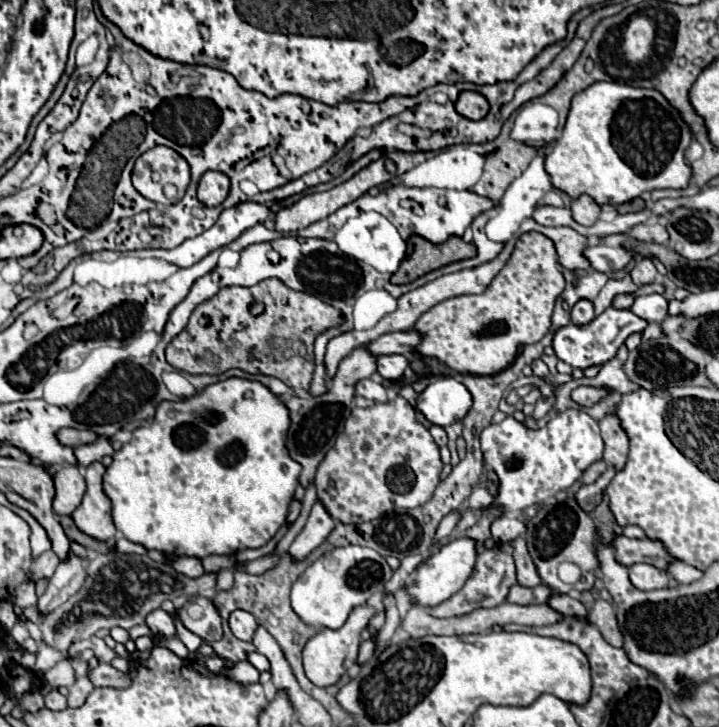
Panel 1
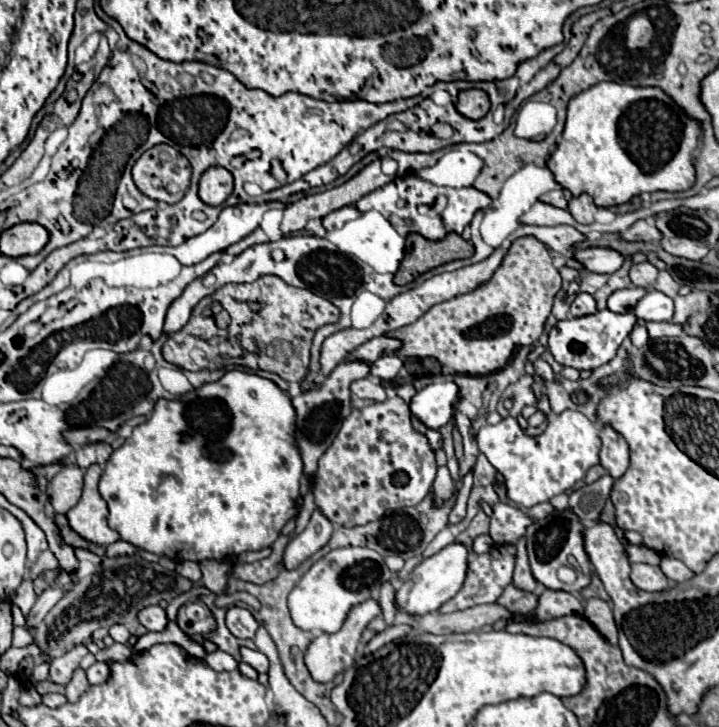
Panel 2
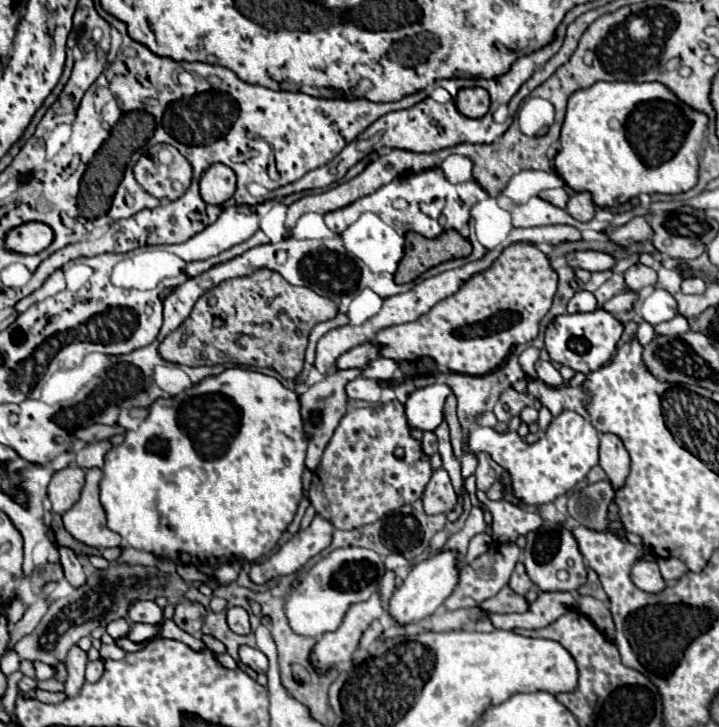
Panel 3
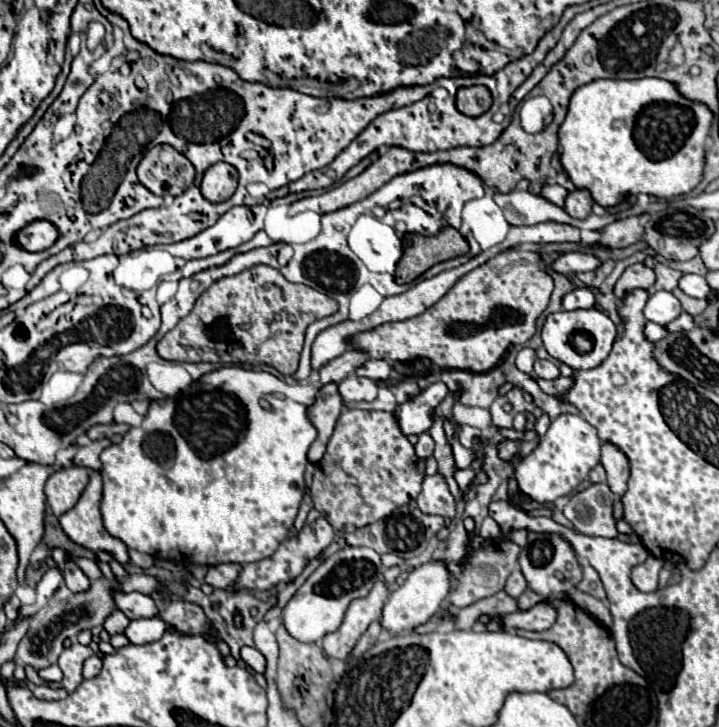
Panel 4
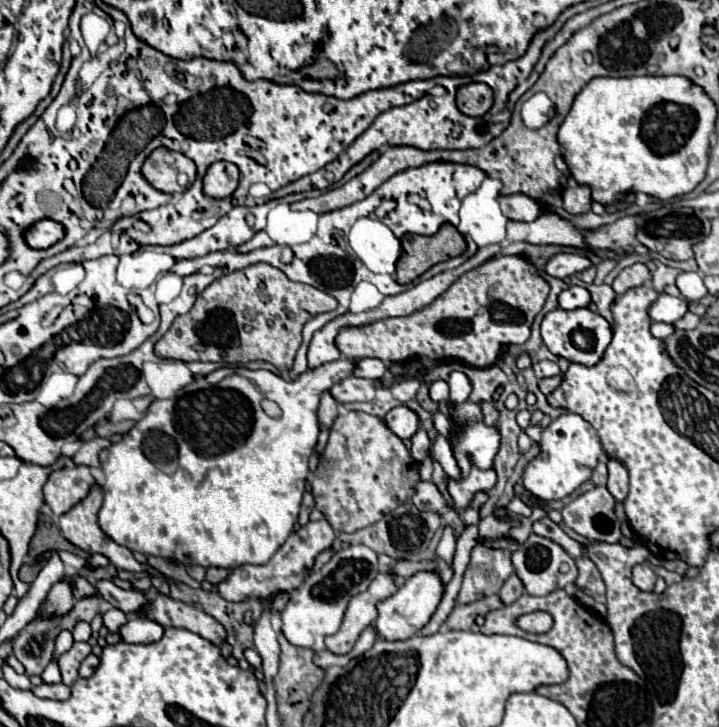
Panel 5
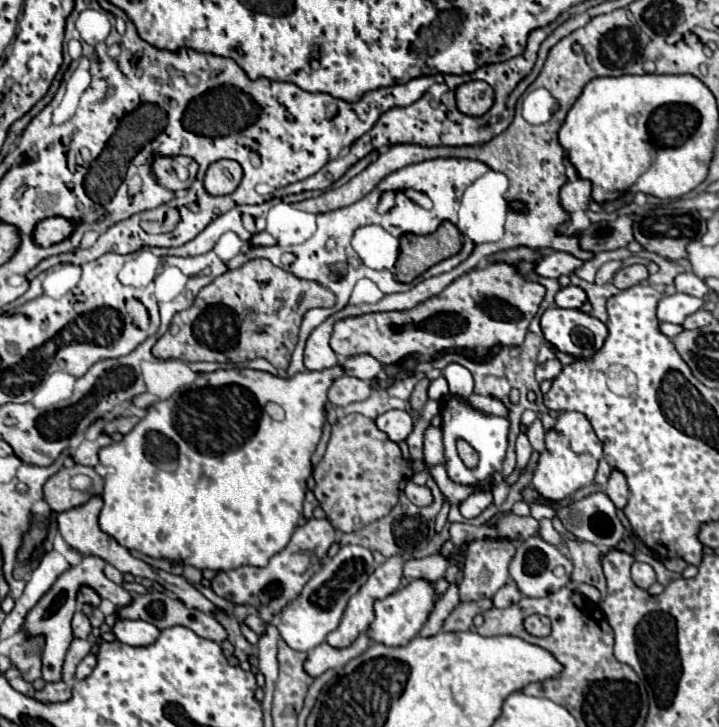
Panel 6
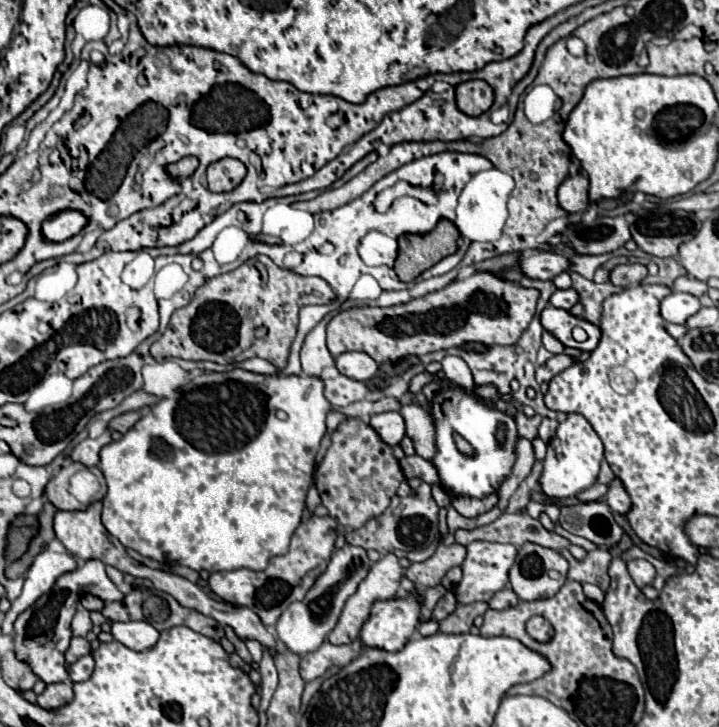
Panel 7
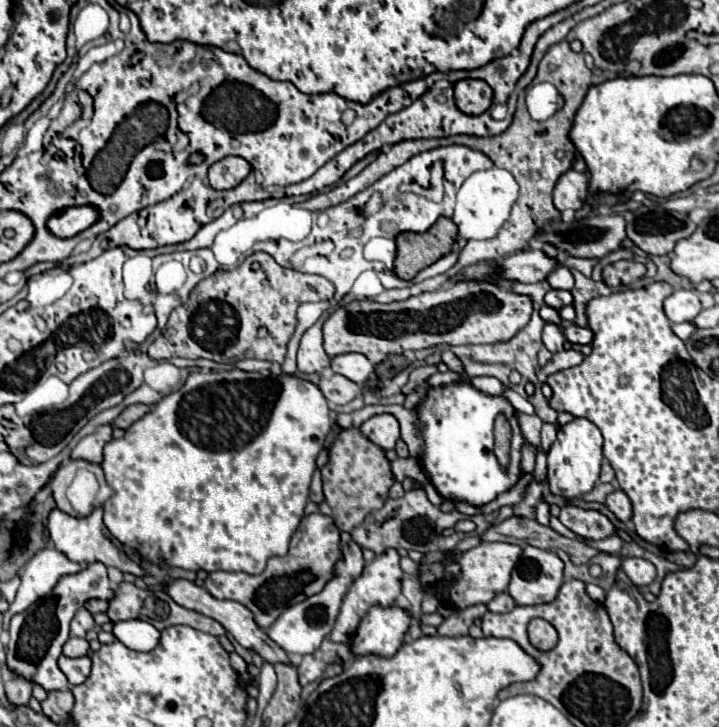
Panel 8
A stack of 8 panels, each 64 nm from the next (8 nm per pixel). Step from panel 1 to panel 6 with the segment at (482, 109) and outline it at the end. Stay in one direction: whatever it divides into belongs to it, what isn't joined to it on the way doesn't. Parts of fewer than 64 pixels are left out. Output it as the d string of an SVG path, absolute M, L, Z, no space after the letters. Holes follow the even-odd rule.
M466 82L456 88L458 110L468 116L484 116L494 104L494 90L486 82Z

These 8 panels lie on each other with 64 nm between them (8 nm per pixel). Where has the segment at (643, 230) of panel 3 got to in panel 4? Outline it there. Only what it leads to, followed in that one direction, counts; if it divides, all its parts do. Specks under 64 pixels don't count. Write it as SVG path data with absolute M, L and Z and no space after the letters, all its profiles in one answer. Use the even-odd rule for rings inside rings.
M630 216L624 220L616 220L600 230L598 244L610 248L626 248L634 242L642 240L642 226L638 216Z

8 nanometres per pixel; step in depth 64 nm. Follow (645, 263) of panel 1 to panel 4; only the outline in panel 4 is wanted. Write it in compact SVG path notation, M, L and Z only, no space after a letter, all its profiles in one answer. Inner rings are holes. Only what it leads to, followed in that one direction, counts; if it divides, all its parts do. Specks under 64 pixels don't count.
M634 264L630 268L624 270L624 274L620 276L620 280L616 282L616 288L614 288L614 294L618 298L624 298L630 290L636 290L636 288L642 288L642 290L648 290L652 288L656 282L656 274L652 268L644 266L644 264Z

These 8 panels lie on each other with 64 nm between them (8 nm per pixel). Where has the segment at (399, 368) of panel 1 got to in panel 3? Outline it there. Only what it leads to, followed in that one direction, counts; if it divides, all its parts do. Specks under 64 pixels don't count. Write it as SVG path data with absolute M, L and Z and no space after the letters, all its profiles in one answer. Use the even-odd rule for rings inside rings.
M376 358L374 362L370 362L368 366L364 366L362 376L366 378L374 378L374 380L390 380L392 374L398 370L398 362L392 358Z

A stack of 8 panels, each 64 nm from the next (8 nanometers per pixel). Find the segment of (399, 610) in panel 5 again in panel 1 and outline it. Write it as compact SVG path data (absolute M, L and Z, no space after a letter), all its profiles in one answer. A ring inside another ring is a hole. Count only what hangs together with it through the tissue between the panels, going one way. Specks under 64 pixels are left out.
M462 536L456 540L450 540L446 546L442 546L434 556L430 556L430 560L426 560L416 576L416 582L408 588L408 592L414 596L416 602L420 602L422 606L436 606L440 602L444 602L446 598L450 598L452 594L456 594L464 582L468 580L468 576L474 572L474 562L476 562L476 540Z

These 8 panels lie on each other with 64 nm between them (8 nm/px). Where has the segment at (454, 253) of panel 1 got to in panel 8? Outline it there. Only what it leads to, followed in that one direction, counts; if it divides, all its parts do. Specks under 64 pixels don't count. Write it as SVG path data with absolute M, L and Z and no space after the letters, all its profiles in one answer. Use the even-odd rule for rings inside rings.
M438 218L436 224L424 234L400 234L396 238L398 256L394 260L394 272L402 280L412 280L420 270L452 252L456 236L458 228L450 218Z

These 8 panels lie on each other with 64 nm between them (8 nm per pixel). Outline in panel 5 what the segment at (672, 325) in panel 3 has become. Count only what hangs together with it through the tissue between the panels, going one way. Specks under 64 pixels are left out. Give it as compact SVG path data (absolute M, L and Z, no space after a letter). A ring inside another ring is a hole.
M686 312L686 314L674 324L674 328L676 328L676 330L692 330L692 328L696 328L700 322L702 322L700 316L696 316L696 314L692 314L692 312Z

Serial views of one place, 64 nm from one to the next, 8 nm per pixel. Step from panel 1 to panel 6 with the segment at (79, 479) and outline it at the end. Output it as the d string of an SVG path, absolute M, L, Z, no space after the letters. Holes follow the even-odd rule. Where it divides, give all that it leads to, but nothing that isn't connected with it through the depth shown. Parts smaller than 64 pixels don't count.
M72 466L72 468L62 468L60 472L56 472L54 476L48 478L48 482L44 484L44 500L50 504L54 514L66 512L74 506L80 506L88 494L100 494L102 492L102 478L94 472L94 468L90 466ZM76 474L86 474L92 480L92 492L78 492L70 488L70 478Z

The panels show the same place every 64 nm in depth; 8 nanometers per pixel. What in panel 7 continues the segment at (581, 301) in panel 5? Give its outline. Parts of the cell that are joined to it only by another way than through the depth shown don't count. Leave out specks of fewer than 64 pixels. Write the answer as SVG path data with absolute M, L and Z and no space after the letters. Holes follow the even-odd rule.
M566 288L566 290L556 290L550 298L550 304L556 308L564 308L570 310L574 304L578 302L578 292L574 288Z

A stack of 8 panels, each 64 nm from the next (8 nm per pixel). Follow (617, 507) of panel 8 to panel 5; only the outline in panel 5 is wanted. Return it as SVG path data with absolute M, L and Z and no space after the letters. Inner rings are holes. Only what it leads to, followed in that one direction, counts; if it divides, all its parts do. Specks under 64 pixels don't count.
M616 458L606 460L608 466L608 490L616 500L624 500L628 494L628 470Z

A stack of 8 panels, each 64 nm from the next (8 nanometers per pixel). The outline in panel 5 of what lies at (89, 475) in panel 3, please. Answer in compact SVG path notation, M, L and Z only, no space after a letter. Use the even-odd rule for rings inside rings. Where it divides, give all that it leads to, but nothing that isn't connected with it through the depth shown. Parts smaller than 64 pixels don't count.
M94 484L94 486L90 488L88 496L86 496L82 502L78 502L72 510L68 510L66 514L60 516L60 530L62 530L62 536L64 536L66 540L70 540L74 546L78 546L78 548L82 548L84 552L88 552L88 554L94 554L94 552L104 554L106 558L110 558L110 562L112 562L116 568L130 570L130 572L150 570L152 574L158 574L158 572L152 570L148 564L136 562L134 556L132 556L132 552L130 552L126 546L116 544L110 536L106 536L106 534L102 532L102 528L98 526L98 510L100 510L100 506L102 506L102 488L100 488L98 484Z

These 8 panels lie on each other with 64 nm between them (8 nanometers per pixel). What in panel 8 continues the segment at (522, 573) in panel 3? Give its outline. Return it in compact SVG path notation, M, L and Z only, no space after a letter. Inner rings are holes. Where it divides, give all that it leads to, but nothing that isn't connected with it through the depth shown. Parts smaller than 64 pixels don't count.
M508 592L496 594L496 596L488 602L488 610L492 610L492 612L510 612L514 606L516 606L516 602L514 602L514 598L510 598Z

